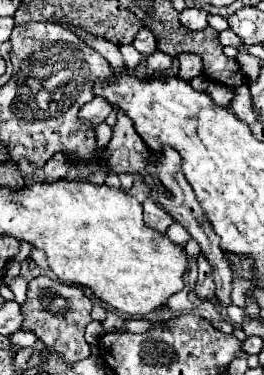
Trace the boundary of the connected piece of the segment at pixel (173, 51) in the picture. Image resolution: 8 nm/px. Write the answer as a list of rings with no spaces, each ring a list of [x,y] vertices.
[[[172,16],[172,18],[160,18],[158,22],[158,32],[156,32],[156,40],[158,40],[158,50],[170,54],[170,56],[178,56],[180,52],[194,52],[198,56],[202,56],[204,60],[204,72],[206,72],[206,78],[212,80],[212,82],[220,82],[220,84],[226,84],[226,86],[240,86],[244,82],[244,74],[240,72],[236,60],[232,58],[226,58],[224,52],[222,52],[222,44],[218,42],[218,32],[214,28],[204,28],[202,32],[190,32],[186,30],[178,16]]]

